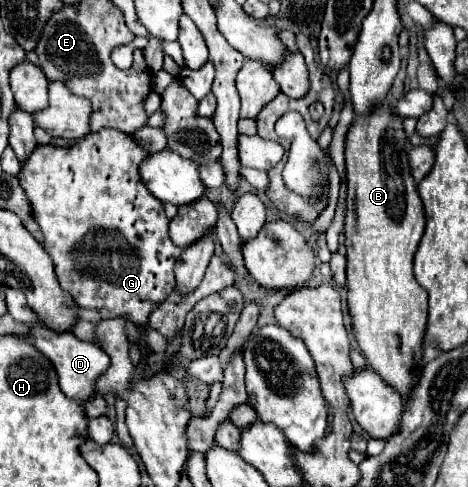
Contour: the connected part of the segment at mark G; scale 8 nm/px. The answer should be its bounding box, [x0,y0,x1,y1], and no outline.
[20,128,182,326]

